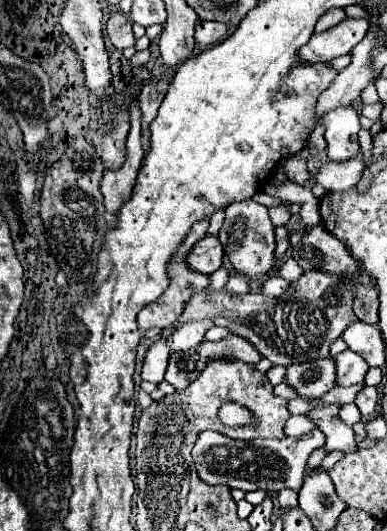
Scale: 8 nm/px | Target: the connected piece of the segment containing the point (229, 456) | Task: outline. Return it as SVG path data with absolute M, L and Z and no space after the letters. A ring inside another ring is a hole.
M314 429L298 439L252 439L252 441L236 441L228 439L216 431L202 431L192 449L192 457L198 469L198 475L208 485L226 485L230 489L242 491L270 491L276 493L280 489L300 489L306 473L306 461L310 453L326 443L326 437L320 429Z

